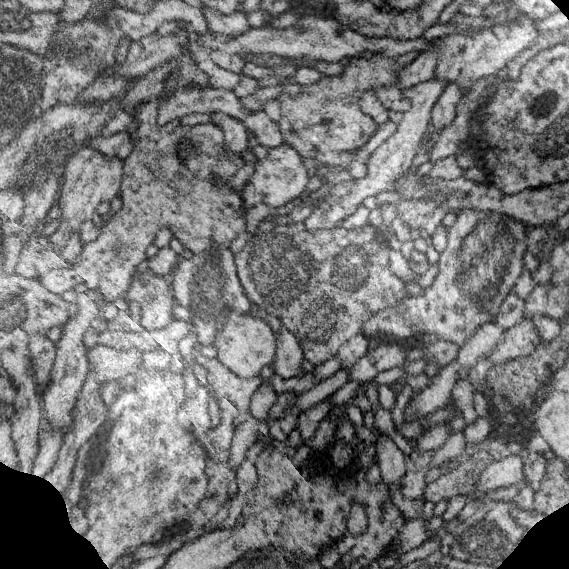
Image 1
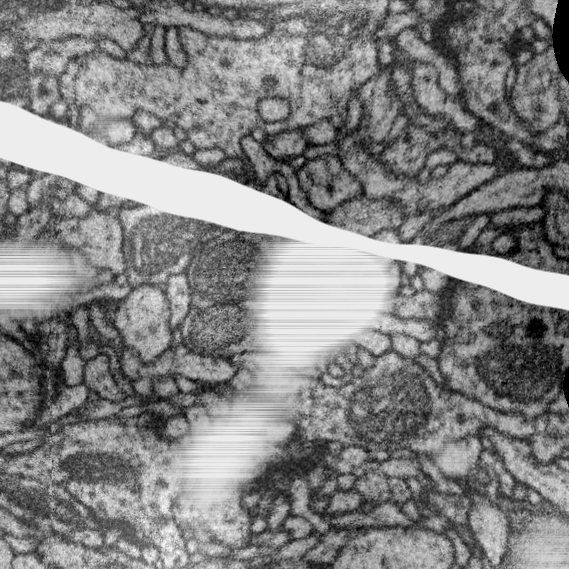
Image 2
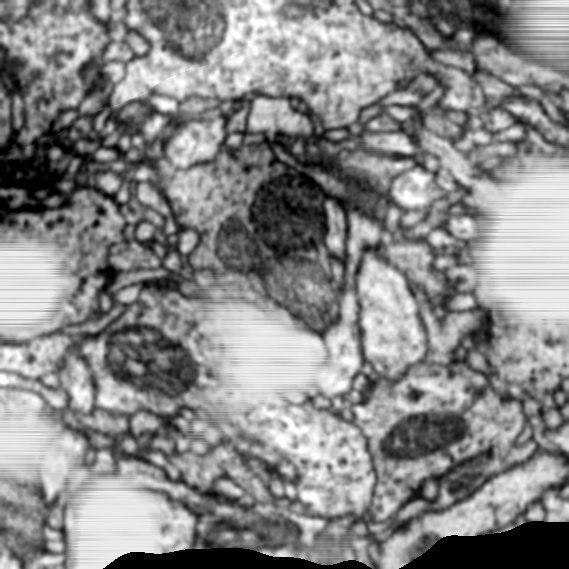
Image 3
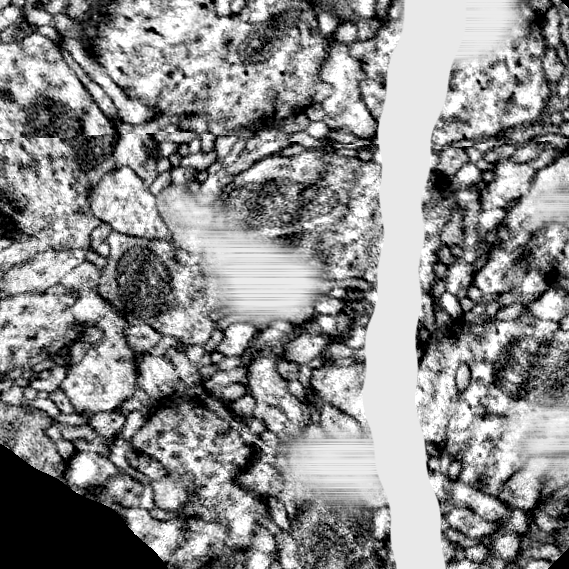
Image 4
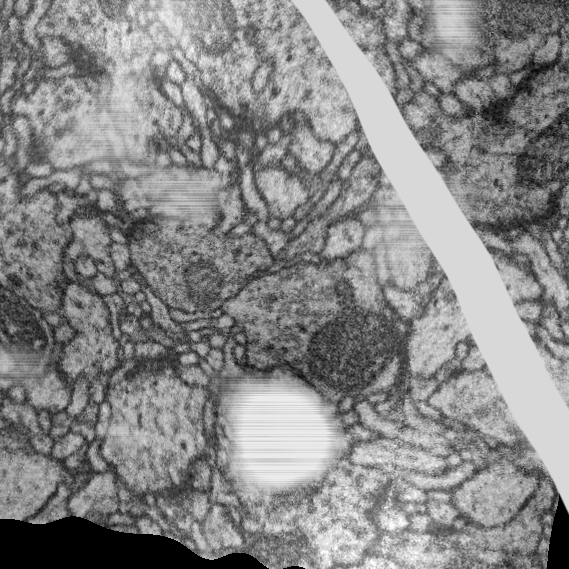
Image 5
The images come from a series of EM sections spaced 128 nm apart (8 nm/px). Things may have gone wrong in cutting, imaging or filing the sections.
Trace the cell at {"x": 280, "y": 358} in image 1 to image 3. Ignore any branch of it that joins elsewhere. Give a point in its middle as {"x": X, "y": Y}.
{"x": 335, "y": 219}

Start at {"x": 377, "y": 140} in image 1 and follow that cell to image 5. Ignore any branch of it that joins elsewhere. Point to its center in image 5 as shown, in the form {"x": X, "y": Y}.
{"x": 197, "y": 271}

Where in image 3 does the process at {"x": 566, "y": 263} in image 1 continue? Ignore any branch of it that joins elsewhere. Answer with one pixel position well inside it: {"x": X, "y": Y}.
{"x": 77, "y": 380}

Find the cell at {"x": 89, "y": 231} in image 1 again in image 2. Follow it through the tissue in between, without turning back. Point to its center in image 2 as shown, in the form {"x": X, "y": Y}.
{"x": 108, "y": 47}

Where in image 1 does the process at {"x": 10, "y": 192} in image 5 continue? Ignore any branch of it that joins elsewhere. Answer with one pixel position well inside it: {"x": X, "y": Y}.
{"x": 534, "y": 130}

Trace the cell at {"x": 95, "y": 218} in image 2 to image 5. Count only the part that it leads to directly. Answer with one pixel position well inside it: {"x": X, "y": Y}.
{"x": 342, "y": 238}

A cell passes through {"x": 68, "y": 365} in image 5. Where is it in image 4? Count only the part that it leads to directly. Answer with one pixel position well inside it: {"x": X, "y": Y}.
{"x": 252, "y": 72}

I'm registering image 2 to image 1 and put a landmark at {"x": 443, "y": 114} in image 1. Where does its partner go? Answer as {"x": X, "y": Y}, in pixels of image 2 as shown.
{"x": 471, "y": 241}

